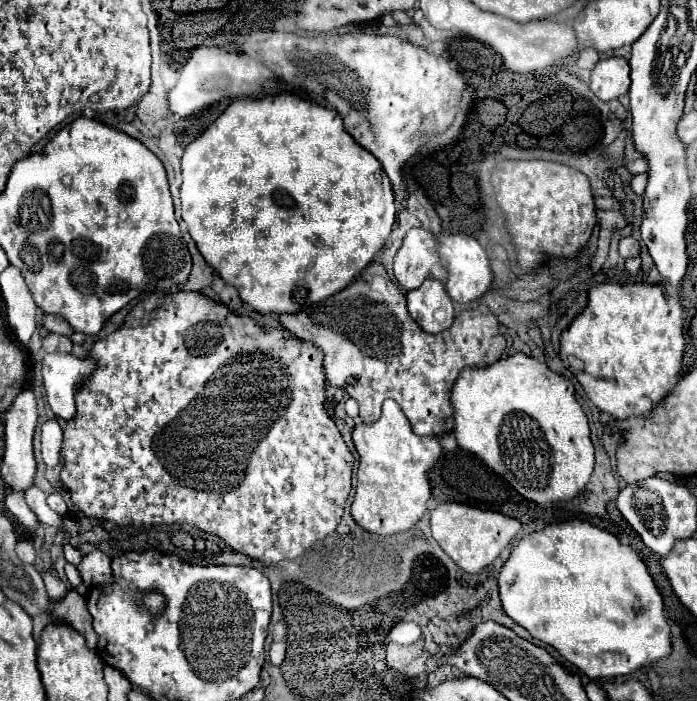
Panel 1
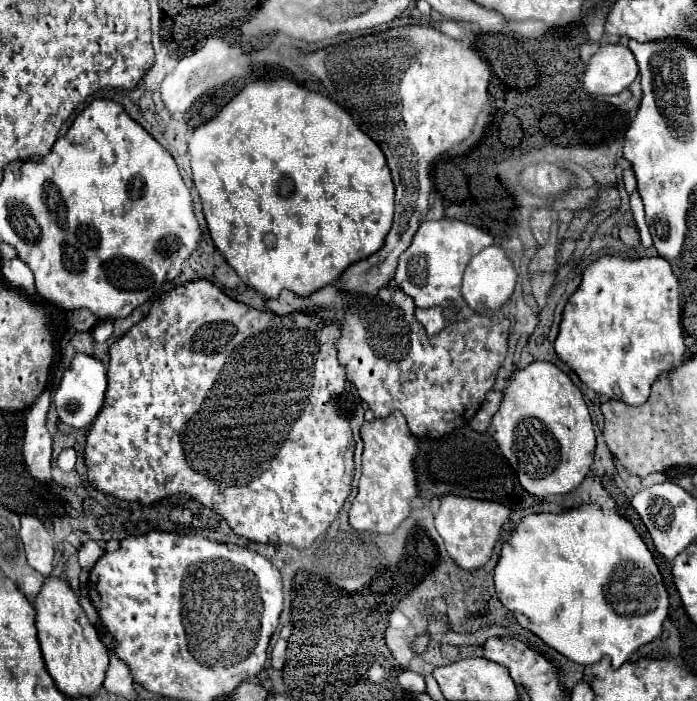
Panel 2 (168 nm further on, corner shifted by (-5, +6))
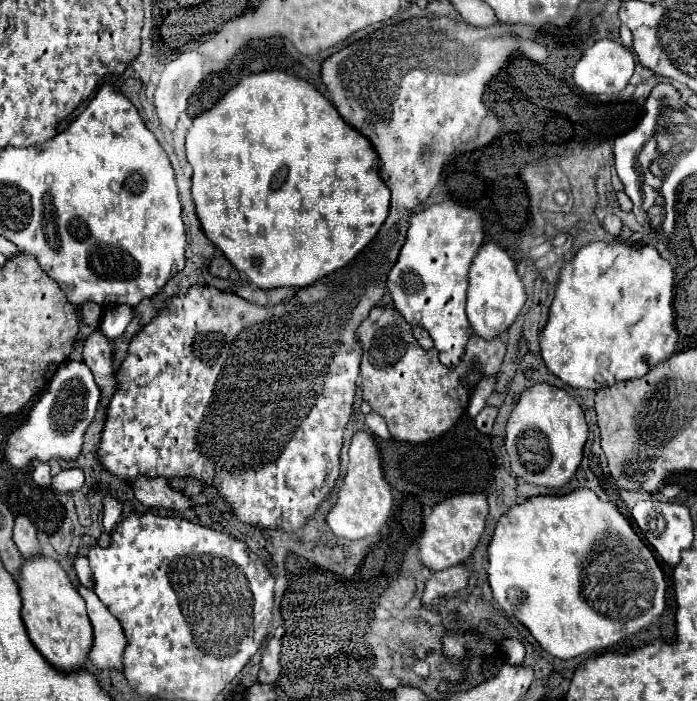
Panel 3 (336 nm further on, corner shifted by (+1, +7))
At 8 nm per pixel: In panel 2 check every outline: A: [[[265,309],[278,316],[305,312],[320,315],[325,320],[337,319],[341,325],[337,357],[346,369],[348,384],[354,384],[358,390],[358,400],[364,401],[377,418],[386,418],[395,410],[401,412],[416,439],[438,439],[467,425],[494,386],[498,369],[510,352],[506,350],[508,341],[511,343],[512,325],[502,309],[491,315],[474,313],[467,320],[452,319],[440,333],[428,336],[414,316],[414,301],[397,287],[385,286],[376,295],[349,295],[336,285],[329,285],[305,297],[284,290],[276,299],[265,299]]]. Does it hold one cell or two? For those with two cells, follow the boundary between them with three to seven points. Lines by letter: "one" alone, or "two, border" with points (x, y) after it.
A: one

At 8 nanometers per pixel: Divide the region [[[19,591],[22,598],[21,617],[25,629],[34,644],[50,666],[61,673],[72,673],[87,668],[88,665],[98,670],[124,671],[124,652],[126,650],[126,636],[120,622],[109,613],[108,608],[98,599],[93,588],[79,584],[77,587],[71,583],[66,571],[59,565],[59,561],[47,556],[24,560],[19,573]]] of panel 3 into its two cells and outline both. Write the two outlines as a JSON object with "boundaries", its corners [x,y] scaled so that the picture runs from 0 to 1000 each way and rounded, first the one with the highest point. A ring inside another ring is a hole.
{"boundaries":[[[[67,793],[34,799],[24,835],[32,853],[30,880],[40,907],[59,937],[88,960],[125,953],[129,949],[126,933],[133,919],[132,890],[121,854],[85,800]]],[[[113,833],[110,843],[122,857],[133,896],[133,919],[126,933],[129,949],[141,956],[165,956],[176,960],[182,913],[172,887],[156,874],[133,839]]]]}

